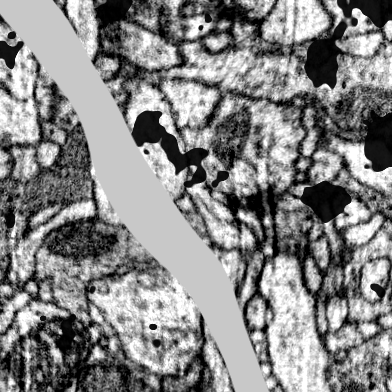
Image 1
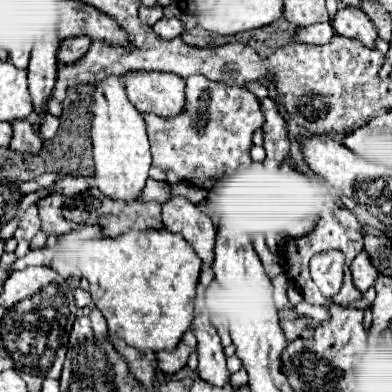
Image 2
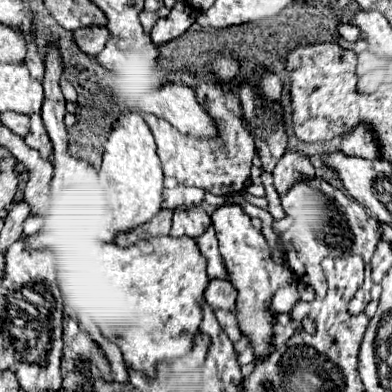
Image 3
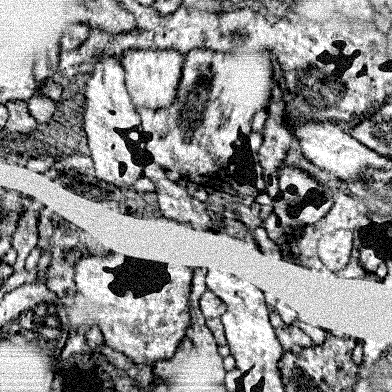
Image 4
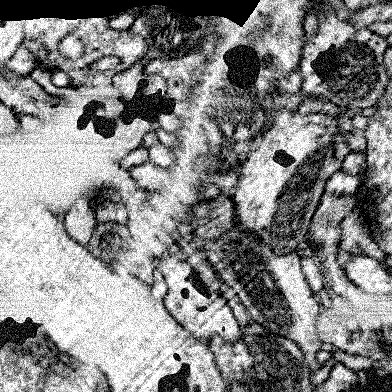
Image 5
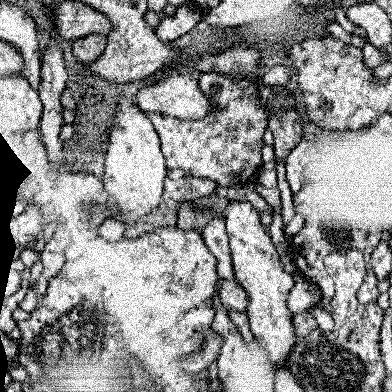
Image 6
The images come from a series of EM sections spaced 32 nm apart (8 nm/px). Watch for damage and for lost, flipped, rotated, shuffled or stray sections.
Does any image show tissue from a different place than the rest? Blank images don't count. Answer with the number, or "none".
5

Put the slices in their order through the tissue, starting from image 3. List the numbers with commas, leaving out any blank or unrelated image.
3, 6, 2, 4, 1

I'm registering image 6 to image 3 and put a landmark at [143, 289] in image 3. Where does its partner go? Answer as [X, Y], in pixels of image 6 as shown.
[155, 281]

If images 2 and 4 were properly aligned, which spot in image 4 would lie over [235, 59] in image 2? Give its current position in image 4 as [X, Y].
[246, 24]

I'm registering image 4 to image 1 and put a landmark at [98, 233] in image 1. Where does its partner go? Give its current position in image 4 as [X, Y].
[98, 186]

